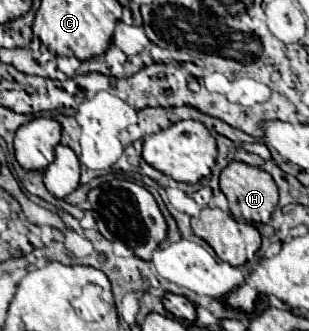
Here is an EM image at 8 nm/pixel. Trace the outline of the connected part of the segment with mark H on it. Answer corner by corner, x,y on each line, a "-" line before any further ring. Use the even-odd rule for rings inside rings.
231,161
231,165
227,165
221,171
219,183
221,183
221,191
229,199
229,211
233,213
235,219
249,223
269,223
271,213
277,207
277,185
267,171
259,167
251,167
247,163

